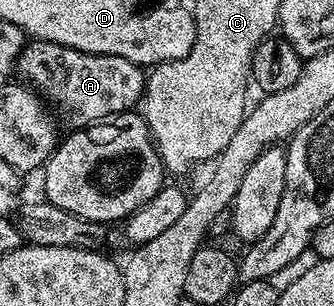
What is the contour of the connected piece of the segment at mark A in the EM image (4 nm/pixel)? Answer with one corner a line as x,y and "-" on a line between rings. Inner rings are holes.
28,40
19,52
17,73
59,108
64,123
71,125
67,127
86,127
134,110
143,100
145,88
144,66
121,59
121,55
86,53
56,41

